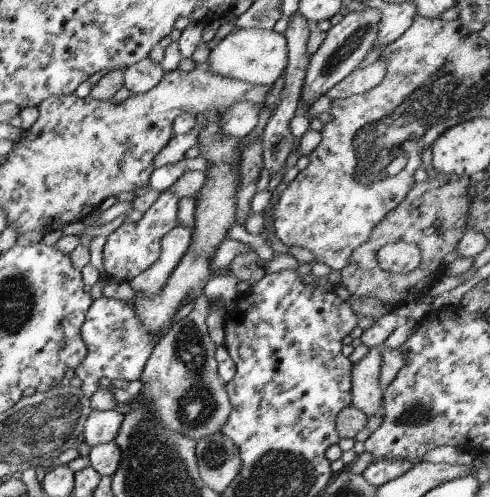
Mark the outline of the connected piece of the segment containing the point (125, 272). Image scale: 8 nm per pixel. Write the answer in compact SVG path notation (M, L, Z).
M168 189L161 191L153 205L142 214L142 218L138 222L122 223L119 228L106 237L107 240L103 246L103 268L115 282L123 283L123 280L132 280L157 260L162 237L177 226L178 200L177 196L174 196Z

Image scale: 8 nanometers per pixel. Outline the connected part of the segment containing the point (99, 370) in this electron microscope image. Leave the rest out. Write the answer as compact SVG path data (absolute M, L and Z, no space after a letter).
M105 296L92 300L86 311L80 336L86 347L86 356L74 369L74 376L81 381L80 390L87 399L104 383L113 380L138 380L158 340L157 333L150 333L143 327L132 306Z

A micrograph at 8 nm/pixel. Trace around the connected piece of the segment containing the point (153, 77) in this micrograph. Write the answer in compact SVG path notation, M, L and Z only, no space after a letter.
M148 57L125 68L122 72L124 87L131 95L144 94L154 88L164 74L161 66Z

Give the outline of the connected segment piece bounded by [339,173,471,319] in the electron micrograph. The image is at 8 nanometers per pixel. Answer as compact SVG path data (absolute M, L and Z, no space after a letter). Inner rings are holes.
M438 174L432 180L427 178L423 182L415 182L403 201L387 212L371 230L365 243L351 252L349 262L341 270L339 284L349 291L350 296L345 302L355 315L379 319L389 312L390 305L413 306L445 275L443 257L457 247L466 230L469 204L466 190L471 178ZM398 241L412 243L420 251L420 264L409 274L393 274L377 265L377 250Z

